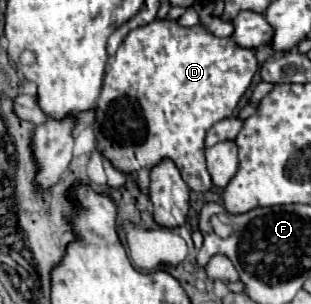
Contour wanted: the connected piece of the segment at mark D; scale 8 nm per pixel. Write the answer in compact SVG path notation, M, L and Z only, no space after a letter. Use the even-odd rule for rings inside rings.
M154 20L148 26L140 26L126 36L106 68L102 92L94 110L96 150L124 174L130 174L134 166L152 170L162 160L170 158L190 190L206 192L212 188L204 160L206 130L234 114L256 72L258 60L254 50L240 48L232 38L216 38L202 26L184 28L170 20Z

